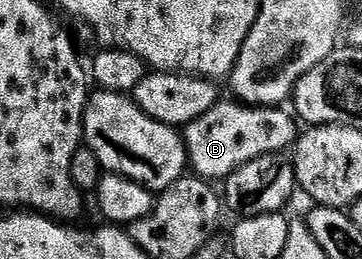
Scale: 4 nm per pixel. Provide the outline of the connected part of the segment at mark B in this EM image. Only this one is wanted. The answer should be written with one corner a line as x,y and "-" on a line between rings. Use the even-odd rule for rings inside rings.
219,100
204,116
184,128
186,154
197,177
225,180
236,168
260,156
289,151
300,137
300,122
282,106
247,106
237,100

